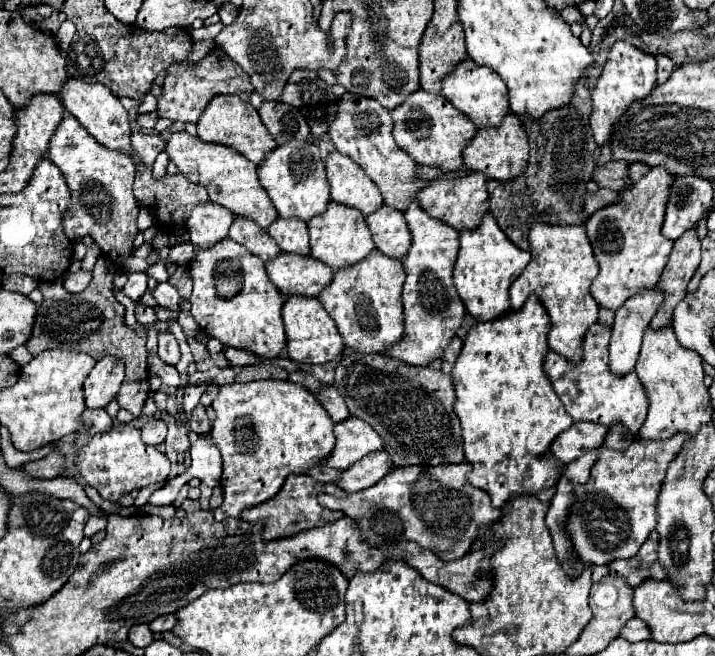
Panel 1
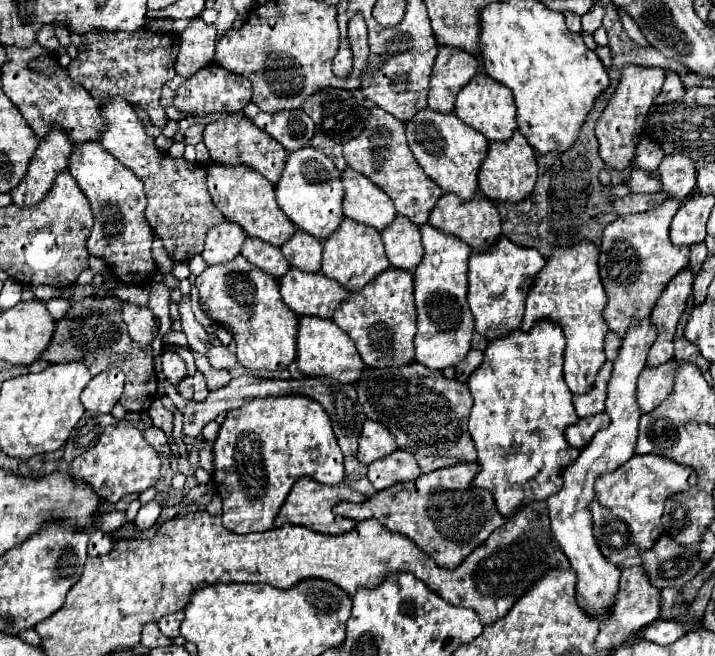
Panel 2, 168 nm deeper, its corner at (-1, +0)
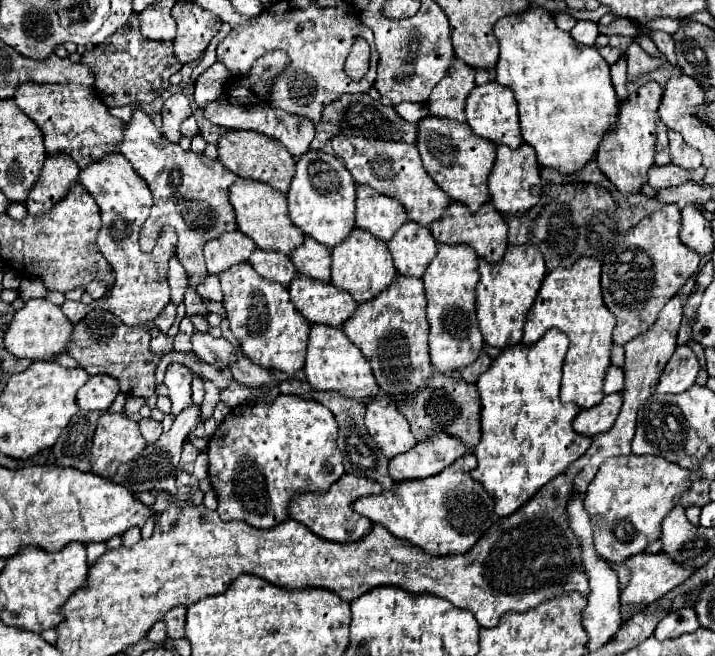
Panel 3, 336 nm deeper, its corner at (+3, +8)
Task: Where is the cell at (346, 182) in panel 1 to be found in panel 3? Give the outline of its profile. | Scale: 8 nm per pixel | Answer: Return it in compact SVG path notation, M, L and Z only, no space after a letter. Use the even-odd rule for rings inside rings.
M357 186L357 226L361 230L387 242L405 222L409 218L399 200L377 194L367 186Z

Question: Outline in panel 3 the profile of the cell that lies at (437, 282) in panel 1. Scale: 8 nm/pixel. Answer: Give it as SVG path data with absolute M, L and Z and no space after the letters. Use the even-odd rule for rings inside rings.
M439 244L435 260L429 264L423 276L427 292L427 320L431 326L429 352L433 368L441 374L463 370L467 364L473 364L483 350L483 336L475 316L475 284L479 282L477 264L479 256L469 246Z

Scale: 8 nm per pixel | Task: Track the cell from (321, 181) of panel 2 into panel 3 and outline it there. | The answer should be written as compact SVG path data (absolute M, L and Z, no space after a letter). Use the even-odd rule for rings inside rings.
M309 150L297 160L295 178L287 192L293 224L301 228L305 236L325 244L327 248L335 248L355 228L355 188L357 184L351 172L347 172L345 164L337 156L321 150Z

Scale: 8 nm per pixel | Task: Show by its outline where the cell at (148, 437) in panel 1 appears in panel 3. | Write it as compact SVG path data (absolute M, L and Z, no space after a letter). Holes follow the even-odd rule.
M141 418L139 426L141 426L141 434L147 444L153 444L161 436L161 422L155 422L151 418Z

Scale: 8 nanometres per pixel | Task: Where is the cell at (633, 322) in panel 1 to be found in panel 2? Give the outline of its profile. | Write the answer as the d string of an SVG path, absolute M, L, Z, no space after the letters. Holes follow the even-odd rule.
M651 318L643 320L633 320L631 328L627 328L621 348L617 352L617 358L613 362L613 374L609 380L607 388L607 406L605 412L611 418L609 428L599 430L593 440L581 450L579 458L569 464L563 472L563 488L547 498L547 508L549 508L549 518L551 518L551 530L555 540L559 542L563 554L569 558L571 568L577 574L577 602L587 608L595 618L601 618L607 608L611 606L611 598L617 592L619 576L621 570L607 562L593 538L593 528L591 528L591 512L589 512L589 502L593 500L593 482L597 476L605 472L613 472L621 464L625 464L633 454L635 454L635 444L637 444L637 424L641 418L637 400L635 400L635 384L639 372L645 368L647 362L647 352L651 344L655 342L655 324L651 324Z

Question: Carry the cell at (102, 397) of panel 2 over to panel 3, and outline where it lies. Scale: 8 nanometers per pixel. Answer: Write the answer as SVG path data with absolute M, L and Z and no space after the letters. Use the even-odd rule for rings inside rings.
M105 374L91 376L85 382L85 386L81 386L77 392L77 406L87 412L91 410L107 412L117 394L119 394L119 382L115 378Z

